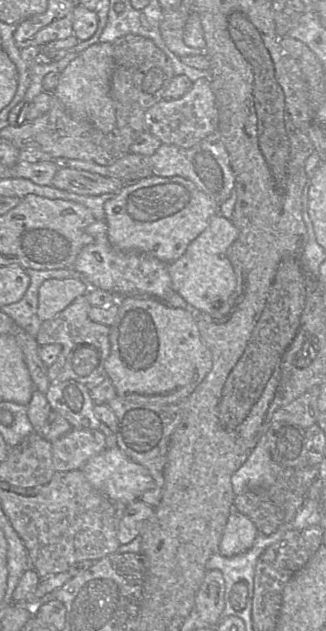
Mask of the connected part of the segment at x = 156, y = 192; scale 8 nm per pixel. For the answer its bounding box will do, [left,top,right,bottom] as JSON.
[105,176,219,264]

